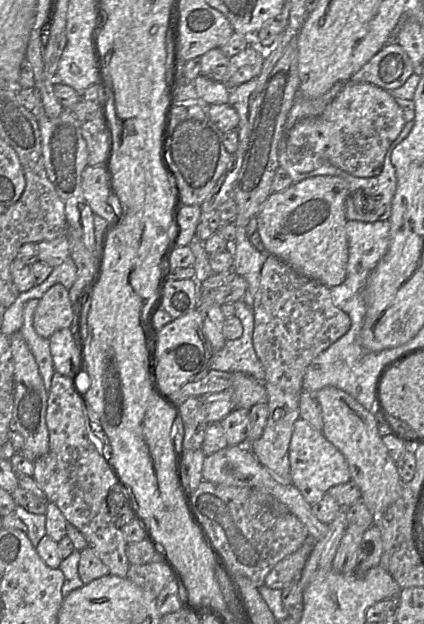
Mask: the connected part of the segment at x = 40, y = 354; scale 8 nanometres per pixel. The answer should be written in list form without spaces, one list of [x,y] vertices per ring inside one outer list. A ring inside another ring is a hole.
[[[31,299],[25,304],[23,309],[23,323],[19,332],[33,354],[45,389],[49,392],[55,369],[53,366],[49,339],[43,338],[37,334],[33,326],[33,316],[37,305],[37,299]]]

